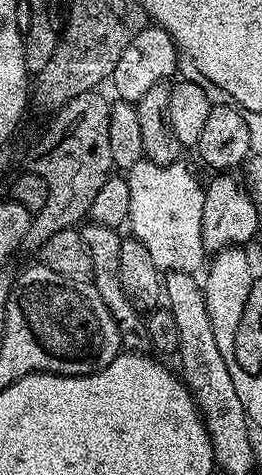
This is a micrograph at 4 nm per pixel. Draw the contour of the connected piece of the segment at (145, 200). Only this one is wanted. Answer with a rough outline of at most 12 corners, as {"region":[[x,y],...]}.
{"region":[[178,161],[127,171],[127,227],[158,271],[202,270],[197,179]]}

